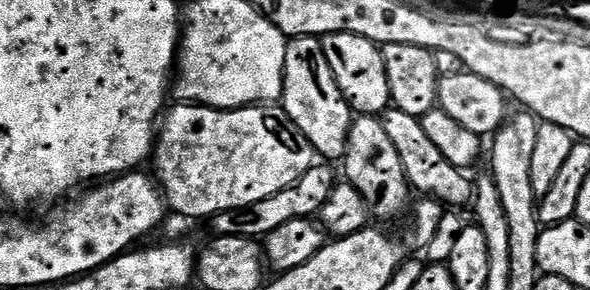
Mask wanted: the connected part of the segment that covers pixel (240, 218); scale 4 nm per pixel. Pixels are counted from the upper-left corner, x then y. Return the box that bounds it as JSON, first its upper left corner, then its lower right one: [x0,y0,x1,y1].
[210,166,337,238]

